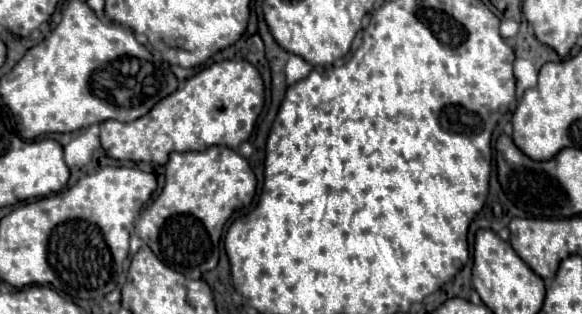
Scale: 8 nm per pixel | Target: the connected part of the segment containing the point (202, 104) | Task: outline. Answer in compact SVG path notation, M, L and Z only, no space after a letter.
M222 60L188 78L178 92L162 98L146 116L134 122L104 120L100 124L100 142L114 160L158 164L166 164L170 152L206 150L216 144L236 150L250 138L262 106L264 86L258 70L250 62Z

